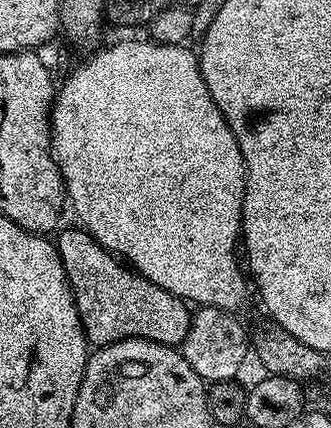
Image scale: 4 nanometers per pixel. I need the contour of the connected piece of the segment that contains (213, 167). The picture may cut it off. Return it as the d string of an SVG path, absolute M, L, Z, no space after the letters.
M122 45L108 53L102 53L97 60L90 61L89 65L77 72L72 80L60 82L51 110L51 136L53 158L57 160L61 179L65 183L68 204L71 209L73 205L78 219L82 221L78 222L86 233L90 233L110 253L128 262L142 277L163 287L163 291L171 291L171 295L180 297L190 306L237 311L233 309L239 308L249 293L248 287L245 286L246 274L243 269L241 274L241 269L237 266L239 238L242 236L241 212L245 198L245 160L225 116L219 111L215 99L211 99L211 91L207 91L200 61L194 63L193 57L181 49L148 45Z

